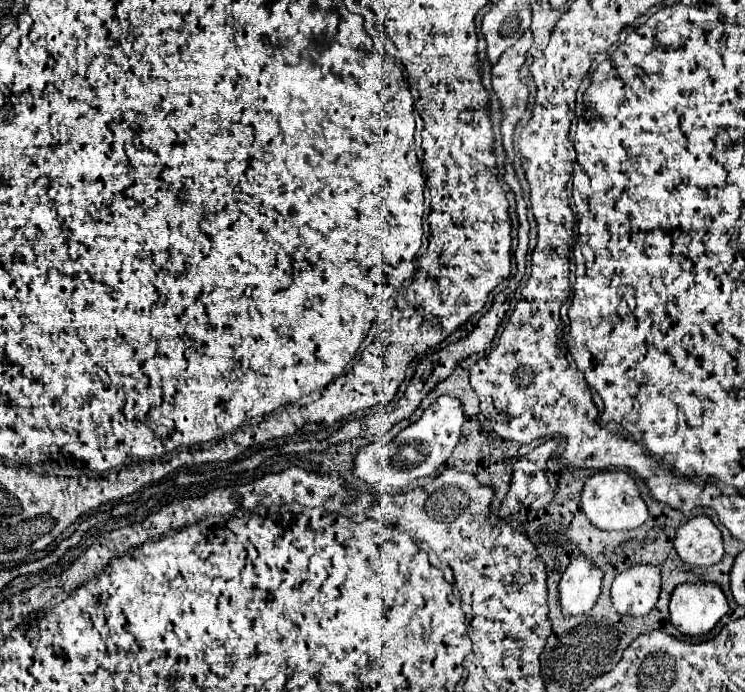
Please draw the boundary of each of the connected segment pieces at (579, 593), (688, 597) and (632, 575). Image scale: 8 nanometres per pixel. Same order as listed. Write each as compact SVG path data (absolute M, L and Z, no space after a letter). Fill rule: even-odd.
M573 557L559 581L559 603L565 613L577 615L593 609L603 583L603 571L589 557Z
M683 583L675 587L669 603L671 623L683 635L705 635L727 615L729 603L715 583Z
M635 563L619 573L611 587L611 601L621 615L647 615L661 593L661 569L657 565Z

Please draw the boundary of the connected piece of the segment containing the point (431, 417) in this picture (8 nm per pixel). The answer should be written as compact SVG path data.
M441 395L433 405L423 411L419 421L405 427L393 441L375 441L361 447L355 455L355 475L371 485L385 489L399 489L419 477L429 477L453 453L461 437L463 421L465 413L461 401L451 395Z

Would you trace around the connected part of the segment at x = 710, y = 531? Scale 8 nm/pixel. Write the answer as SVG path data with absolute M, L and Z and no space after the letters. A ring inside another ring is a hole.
M699 515L677 529L675 549L685 563L707 567L721 561L723 537L707 515Z

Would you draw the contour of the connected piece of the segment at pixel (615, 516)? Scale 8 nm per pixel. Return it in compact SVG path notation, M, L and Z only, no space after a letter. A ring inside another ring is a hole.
M603 471L603 473L591 475L585 481L585 487L581 491L581 503L583 503L583 511L589 517L589 521L603 531L637 529L649 517L647 505L639 495L639 489L633 477L625 471Z

